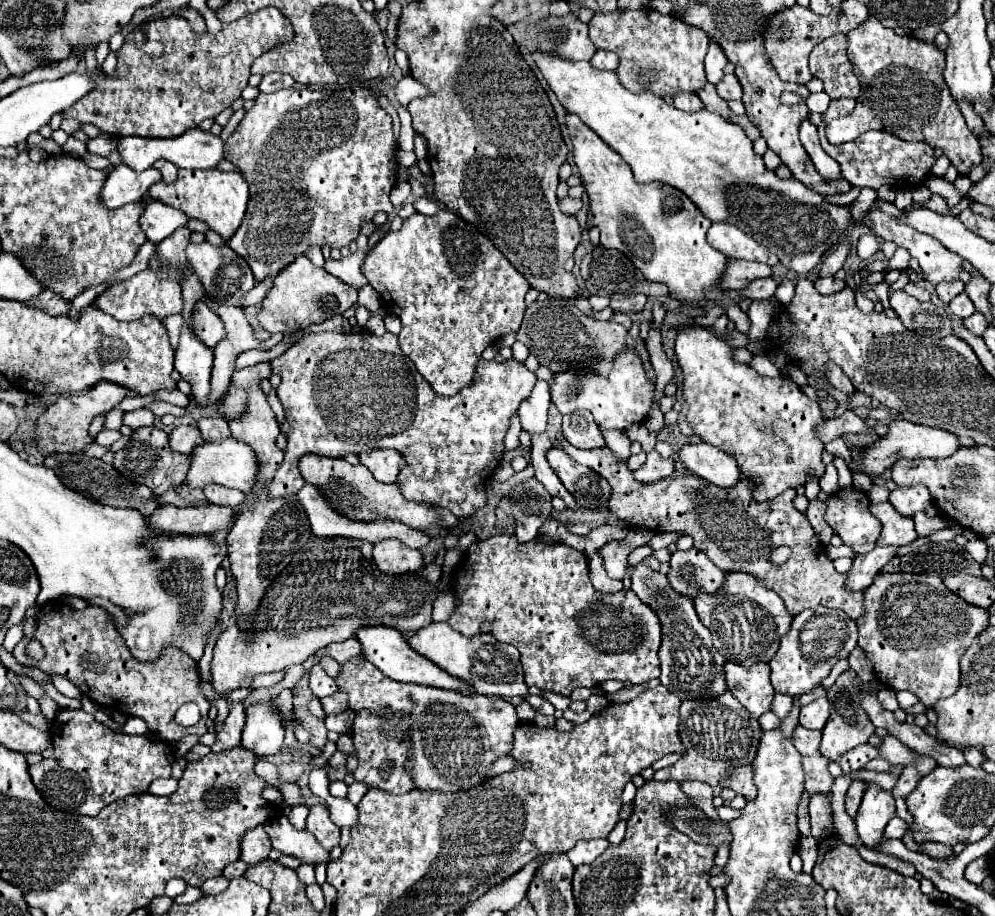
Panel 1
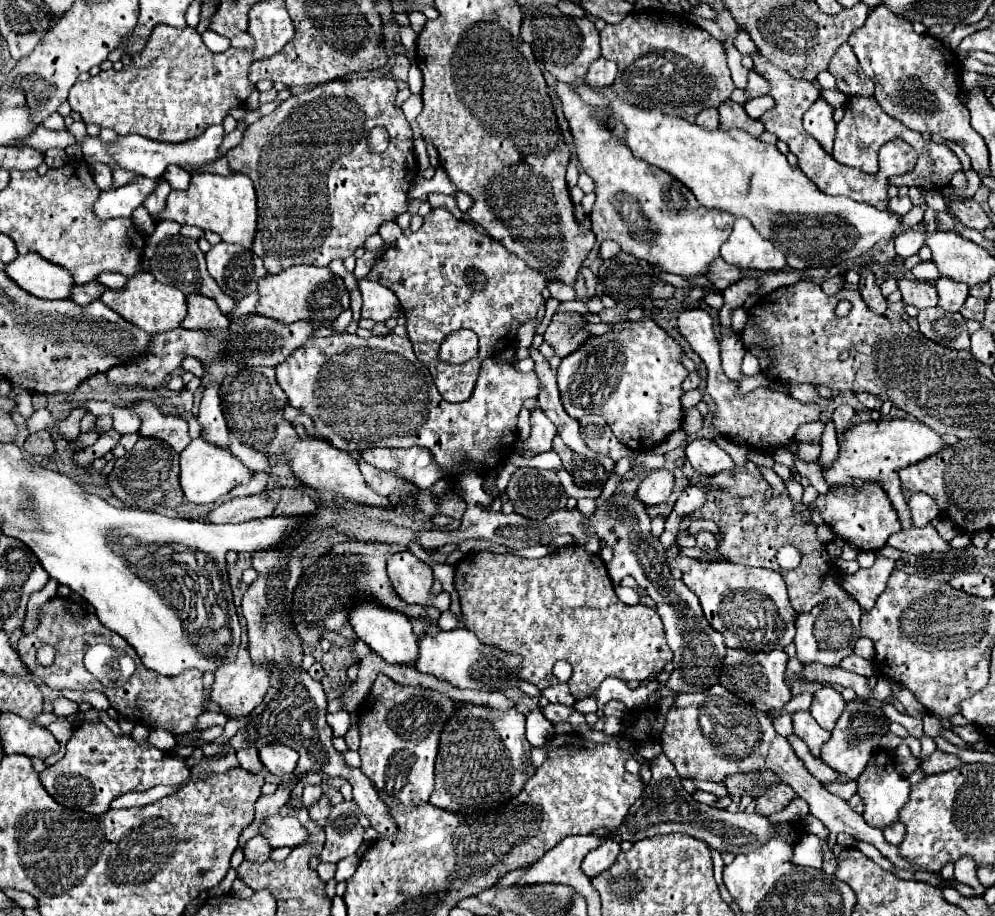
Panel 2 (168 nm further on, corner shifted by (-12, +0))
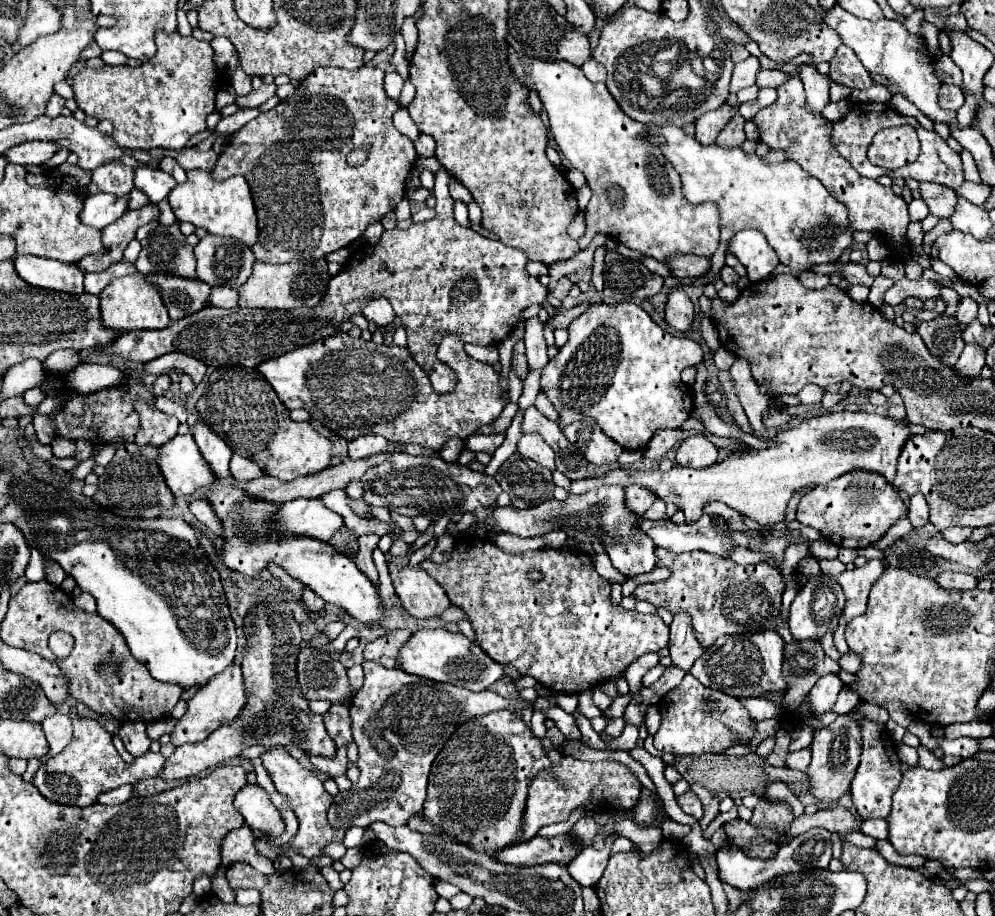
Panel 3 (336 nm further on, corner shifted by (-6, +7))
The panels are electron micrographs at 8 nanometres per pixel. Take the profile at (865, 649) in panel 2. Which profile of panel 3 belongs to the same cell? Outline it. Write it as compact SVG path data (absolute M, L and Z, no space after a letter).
M880 558L868 560L864 566L854 568L854 570L844 570L836 576L832 576L832 580L836 580L844 594L846 594L846 606L842 610L840 616L840 626L834 632L834 644L836 648L846 654L848 652L848 644L844 640L844 626L854 618L866 612L866 602L868 602L868 592L874 586L874 582L878 580L878 576L884 572L884 562Z

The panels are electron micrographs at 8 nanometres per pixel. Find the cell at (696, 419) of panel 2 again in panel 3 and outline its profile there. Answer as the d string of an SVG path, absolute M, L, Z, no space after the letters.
M696 434L686 438L678 452L676 452L676 460L680 466L688 466L688 468L706 468L716 464L718 460L718 448L704 436L704 434Z

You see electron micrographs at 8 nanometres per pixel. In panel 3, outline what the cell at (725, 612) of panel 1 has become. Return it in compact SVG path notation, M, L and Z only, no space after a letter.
M656 548L656 566L668 566L672 576L664 582L638 586L634 590L636 600L648 600L654 606L664 606L672 614L680 610L688 612L694 620L694 632L702 646L710 648L722 634L776 630L782 592L786 588L780 570L768 564L740 566L722 556L710 556L704 552L674 554L664 548Z

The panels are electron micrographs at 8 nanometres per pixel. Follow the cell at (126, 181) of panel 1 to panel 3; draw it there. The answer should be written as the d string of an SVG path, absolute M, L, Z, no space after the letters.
M106 192L90 194L84 200L84 210L80 212L80 220L92 228L106 228L114 220L118 220L128 210L130 196L114 196Z

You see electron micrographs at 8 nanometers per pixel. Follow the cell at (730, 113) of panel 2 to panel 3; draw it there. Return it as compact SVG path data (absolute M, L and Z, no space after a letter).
M734 114L730 118L730 122L726 124L726 128L722 128L722 132L718 134L718 140L716 144L722 144L722 146L738 146L746 140L746 134L744 134L744 118L740 114Z

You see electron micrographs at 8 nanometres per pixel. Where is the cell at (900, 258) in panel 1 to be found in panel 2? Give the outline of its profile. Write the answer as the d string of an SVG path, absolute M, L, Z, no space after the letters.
M914 227L908 233L898 235L894 239L894 243L896 243L896 255L900 255L902 259L906 259L910 255L916 255L918 249L924 245L924 235L926 235L926 227Z

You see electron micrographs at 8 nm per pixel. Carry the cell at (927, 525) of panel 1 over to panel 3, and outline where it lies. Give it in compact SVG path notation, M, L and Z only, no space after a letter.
M946 528L946 532L942 532L950 542L964 542L970 536L972 528Z

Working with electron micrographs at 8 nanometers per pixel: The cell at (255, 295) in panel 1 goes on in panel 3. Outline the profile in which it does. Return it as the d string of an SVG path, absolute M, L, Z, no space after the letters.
M214 286L210 294L210 304L218 308L234 308L238 304L238 290L228 286Z

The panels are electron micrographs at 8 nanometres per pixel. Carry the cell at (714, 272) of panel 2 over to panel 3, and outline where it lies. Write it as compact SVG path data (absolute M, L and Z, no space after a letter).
M674 254L668 262L670 270L678 278L696 278L710 272L712 258L694 256L694 254Z

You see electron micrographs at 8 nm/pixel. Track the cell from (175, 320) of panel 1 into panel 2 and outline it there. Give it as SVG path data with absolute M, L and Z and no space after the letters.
M186 357L186 359L182 361L182 369L194 373L196 377L204 377L204 373L206 373L204 365L202 365L198 359L194 359L194 357Z

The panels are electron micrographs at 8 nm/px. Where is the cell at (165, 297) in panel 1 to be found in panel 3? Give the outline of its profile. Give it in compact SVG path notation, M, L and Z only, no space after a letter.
M140 272L124 278L114 278L102 292L100 292L100 310L102 320L108 328L118 328L118 332L130 332L130 330L160 330L170 324L168 310L162 302L160 288L146 280Z

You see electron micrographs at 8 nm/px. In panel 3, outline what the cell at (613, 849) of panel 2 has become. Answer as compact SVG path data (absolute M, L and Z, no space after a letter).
M606 840L600 850L596 850L594 846L582 850L582 852L568 864L570 876L572 876L580 886L594 886L594 884L600 880L606 864L608 864L608 860L610 860L610 852L612 852L612 842L610 842L610 840Z

